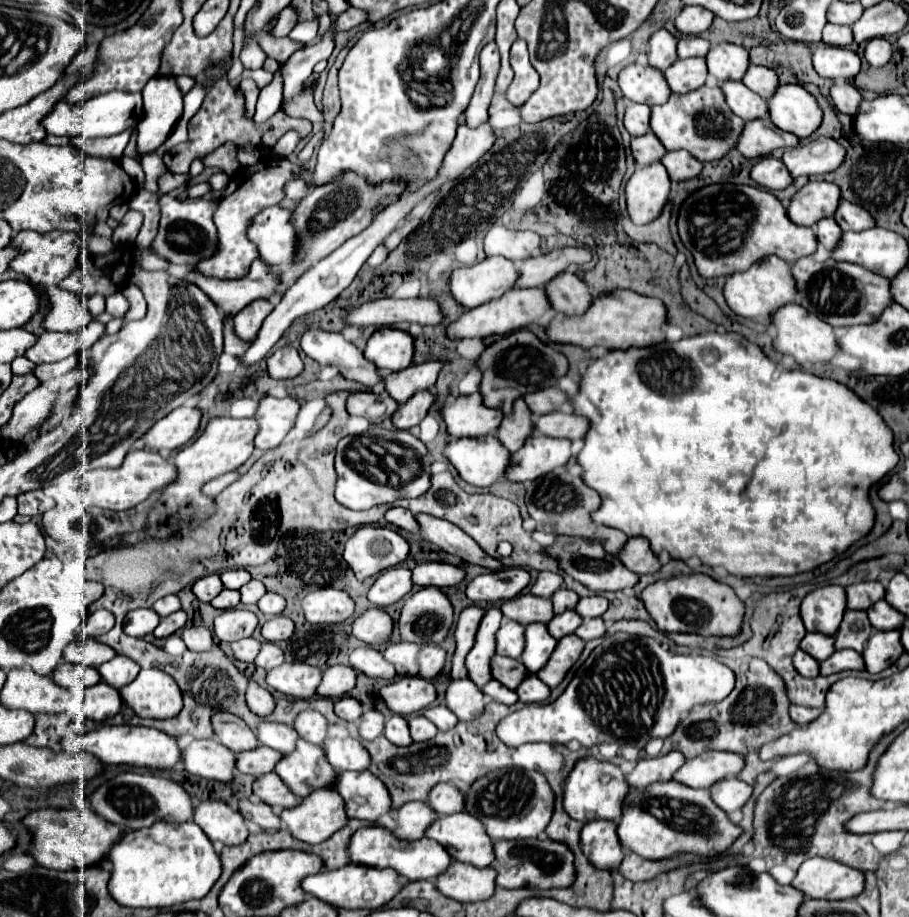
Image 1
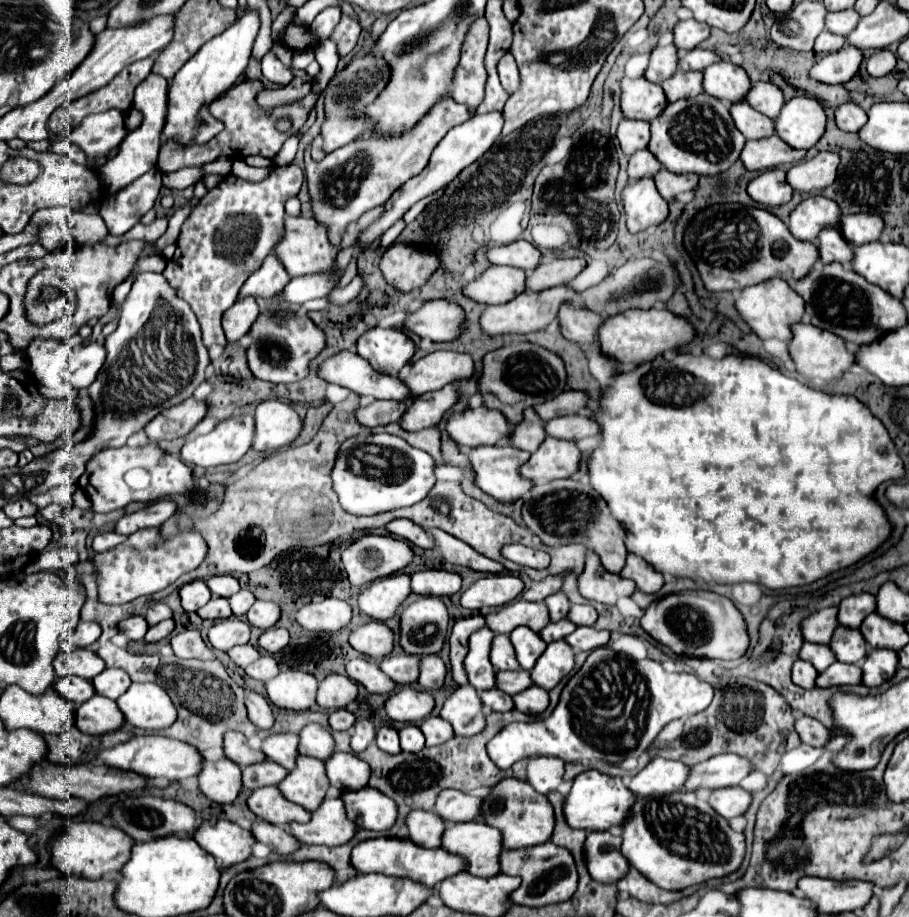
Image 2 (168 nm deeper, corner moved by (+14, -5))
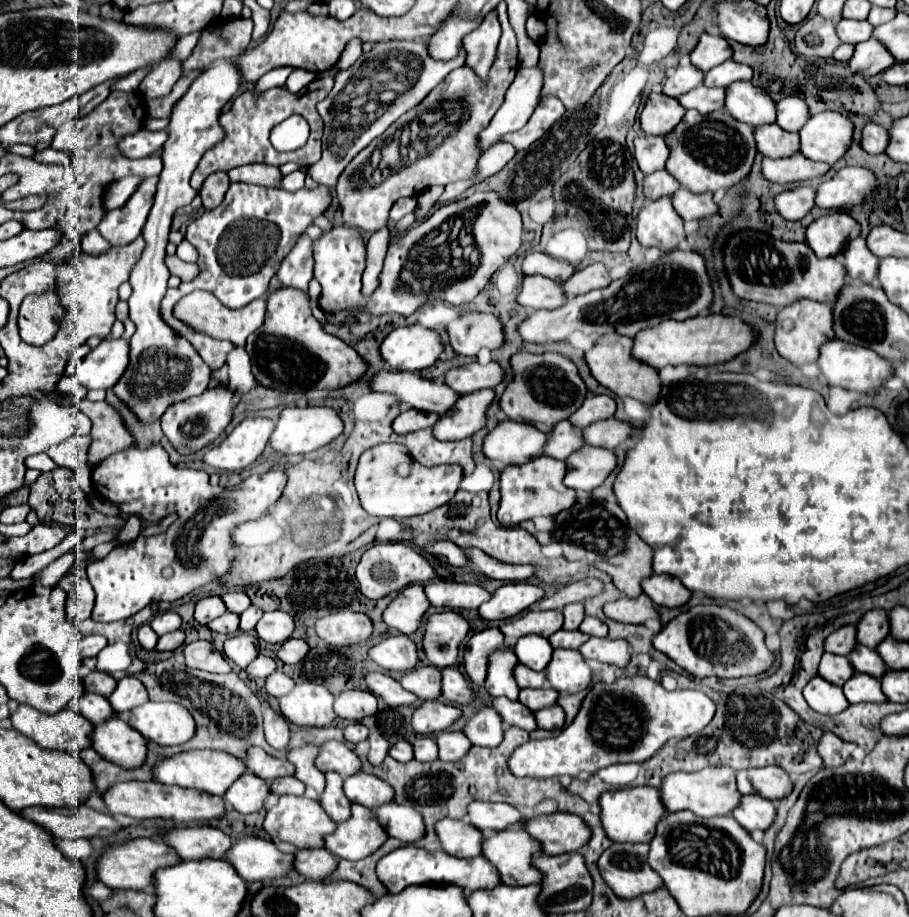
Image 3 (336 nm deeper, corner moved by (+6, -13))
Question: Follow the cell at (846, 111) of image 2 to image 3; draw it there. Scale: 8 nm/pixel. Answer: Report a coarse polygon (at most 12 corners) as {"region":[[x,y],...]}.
{"region":[[868,122],[860,146],[868,154],[882,154],[888,130]]}

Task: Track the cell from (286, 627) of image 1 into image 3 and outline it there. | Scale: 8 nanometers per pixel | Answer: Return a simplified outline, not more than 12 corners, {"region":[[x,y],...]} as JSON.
{"region":[[288,638],[278,658],[284,664],[300,662],[308,652],[304,640]]}

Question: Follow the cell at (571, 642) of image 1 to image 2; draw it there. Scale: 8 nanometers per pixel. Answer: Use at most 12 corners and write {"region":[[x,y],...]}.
{"region":[[566,640],[548,644],[532,668],[536,686],[552,690],[574,670]]}

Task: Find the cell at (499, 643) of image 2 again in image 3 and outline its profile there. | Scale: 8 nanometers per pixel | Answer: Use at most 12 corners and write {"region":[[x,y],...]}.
{"region":[[518,662],[514,678],[520,688],[544,686],[546,674],[538,674]]}

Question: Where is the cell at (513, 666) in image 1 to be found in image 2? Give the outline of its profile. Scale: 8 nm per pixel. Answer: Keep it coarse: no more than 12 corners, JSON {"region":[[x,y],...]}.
{"region":[[498,672],[496,686],[514,696],[532,686],[530,672]]}

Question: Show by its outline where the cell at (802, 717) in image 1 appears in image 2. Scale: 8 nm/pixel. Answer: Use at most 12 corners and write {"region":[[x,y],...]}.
{"region":[[808,716],[796,718],[804,744],[826,746],[832,732]]}

